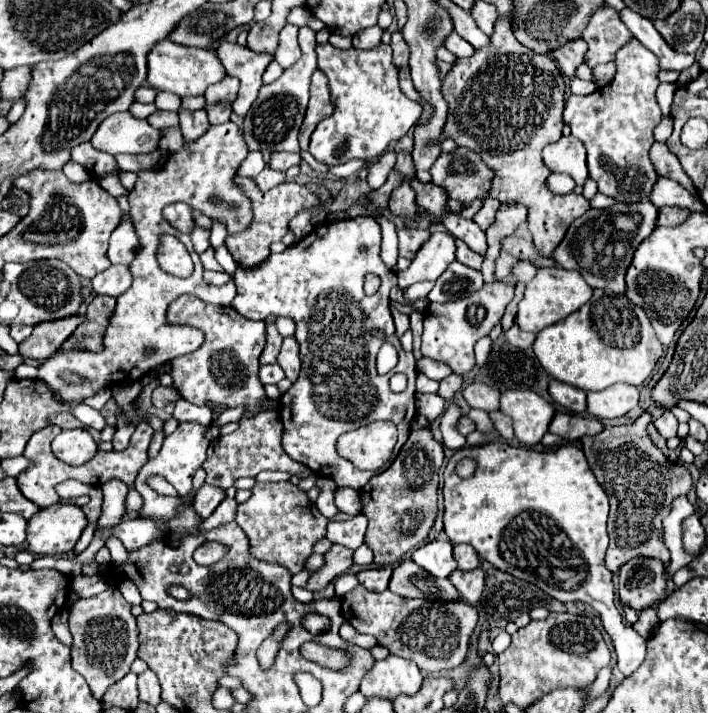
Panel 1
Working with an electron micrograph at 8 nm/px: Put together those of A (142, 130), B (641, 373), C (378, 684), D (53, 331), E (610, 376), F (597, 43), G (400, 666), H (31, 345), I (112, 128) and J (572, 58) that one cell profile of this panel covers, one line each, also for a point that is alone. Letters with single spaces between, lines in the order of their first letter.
A I
B E
C G
D H
F
J

